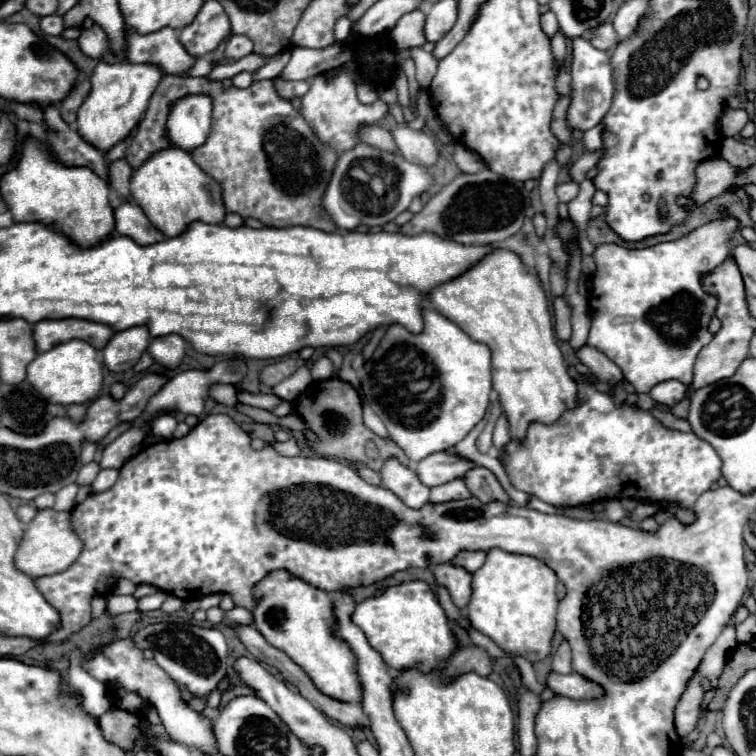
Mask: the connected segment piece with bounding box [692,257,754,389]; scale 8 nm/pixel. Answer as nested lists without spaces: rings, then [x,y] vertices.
[[[728,257],[728,261],[724,261],[722,265],[718,265],[712,273],[702,277],[704,289],[708,289],[708,293],[714,293],[718,297],[718,307],[716,307],[716,317],[722,321],[722,329],[720,333],[714,335],[714,339],[700,351],[696,365],[694,365],[694,381],[692,387],[694,389],[702,389],[708,385],[718,383],[720,379],[728,379],[736,373],[738,365],[748,357],[748,341],[754,333],[754,329],[748,325],[748,309],[746,309],[746,301],[744,301],[744,283],[740,277],[740,271],[736,269],[736,263]]]

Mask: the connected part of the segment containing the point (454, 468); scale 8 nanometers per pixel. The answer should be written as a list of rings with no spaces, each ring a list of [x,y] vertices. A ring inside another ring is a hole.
[[[438,451],[428,455],[416,465],[416,473],[420,481],[428,487],[442,485],[452,479],[462,479],[470,469],[474,469],[476,463],[470,459],[464,459],[460,455],[454,455],[450,451]]]

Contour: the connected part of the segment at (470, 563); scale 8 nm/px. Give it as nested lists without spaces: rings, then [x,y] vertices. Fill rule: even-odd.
[[[462,551],[454,557],[454,563],[468,569],[470,573],[474,573],[476,569],[480,569],[486,561],[486,553],[484,551]]]

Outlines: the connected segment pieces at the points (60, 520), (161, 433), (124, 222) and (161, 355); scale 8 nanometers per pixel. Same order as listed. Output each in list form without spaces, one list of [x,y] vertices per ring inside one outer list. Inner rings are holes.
[[[46,509],[46,511],[38,511],[36,517],[26,525],[22,541],[14,555],[14,565],[18,571],[36,579],[68,569],[68,565],[76,561],[80,551],[82,551],[82,541],[76,537],[76,533],[70,527],[70,513]]]
[[[166,413],[159,416],[152,424],[152,434],[164,439],[172,438],[177,427],[177,420],[173,414]]]
[[[132,201],[116,207],[114,217],[116,217],[116,233],[132,237],[138,245],[152,245],[164,239],[164,235],[148,221],[144,211]]]
[[[166,335],[166,337],[156,337],[148,347],[148,353],[164,367],[174,369],[184,357],[184,347],[186,341],[180,335]]]

